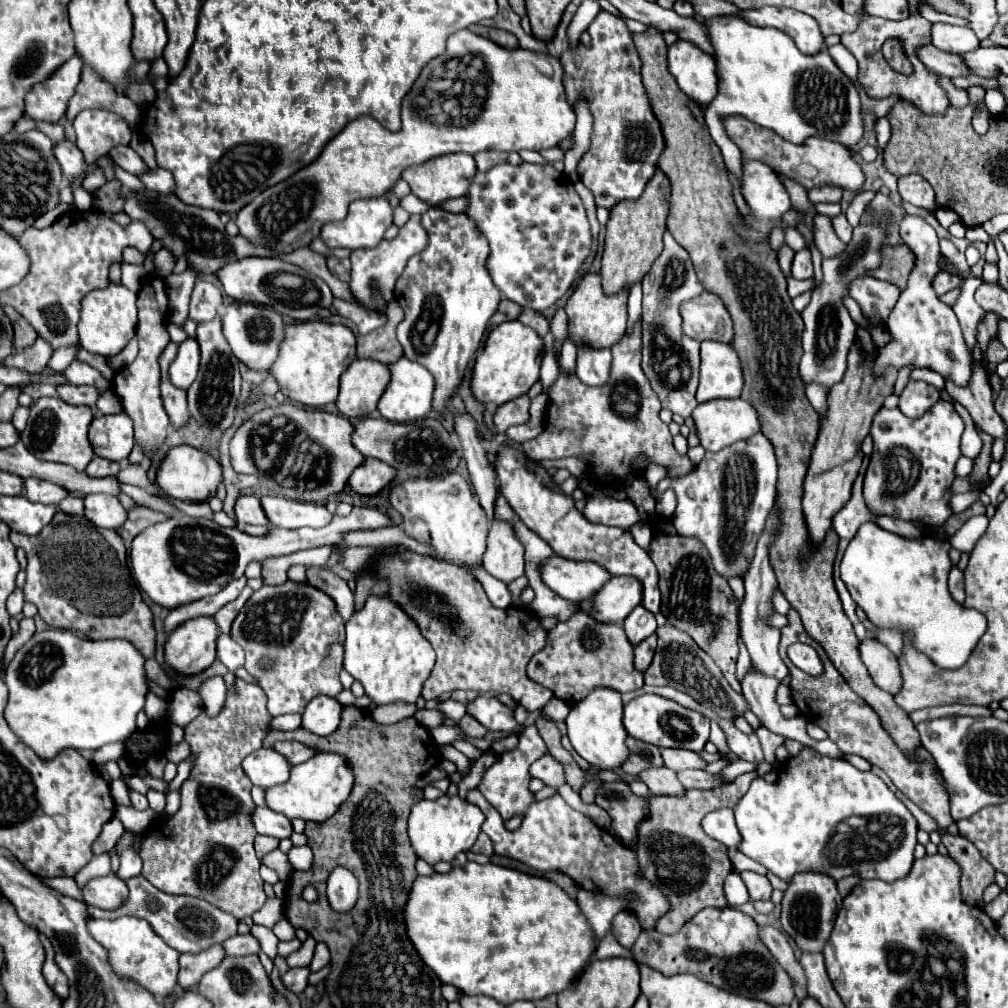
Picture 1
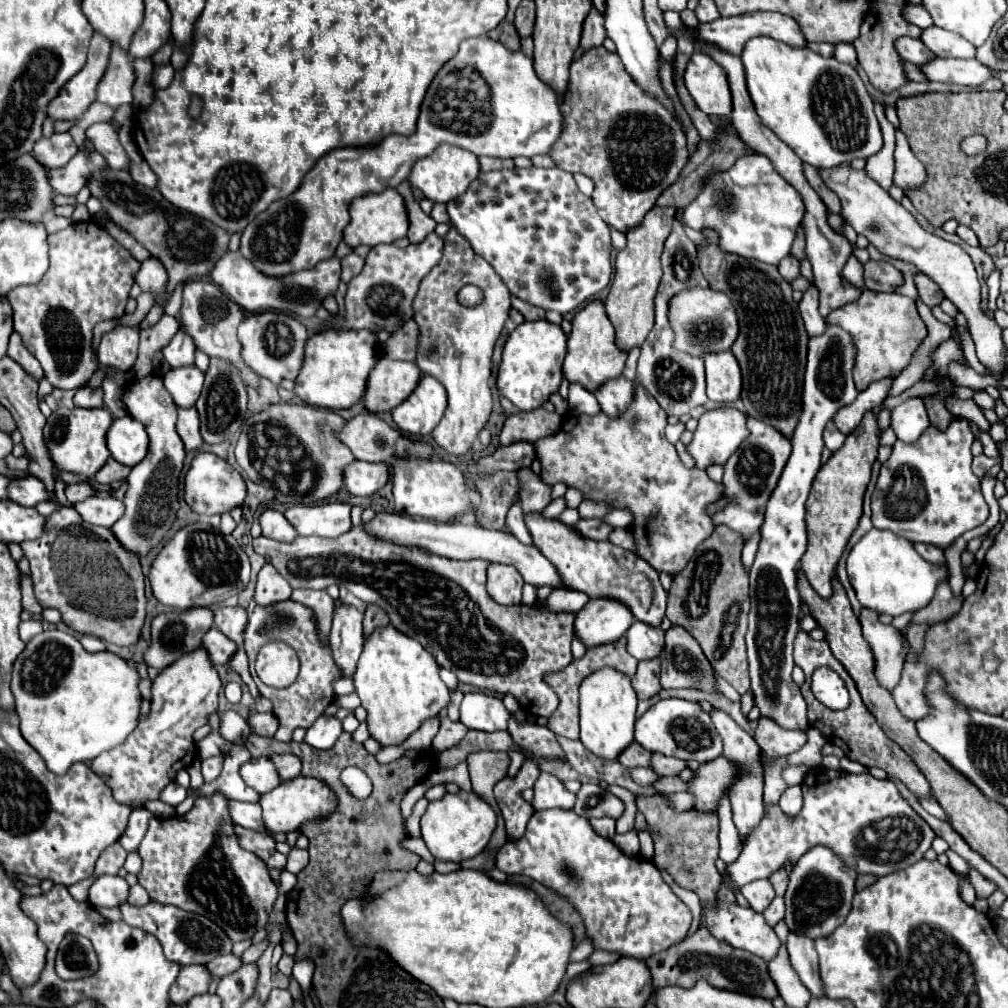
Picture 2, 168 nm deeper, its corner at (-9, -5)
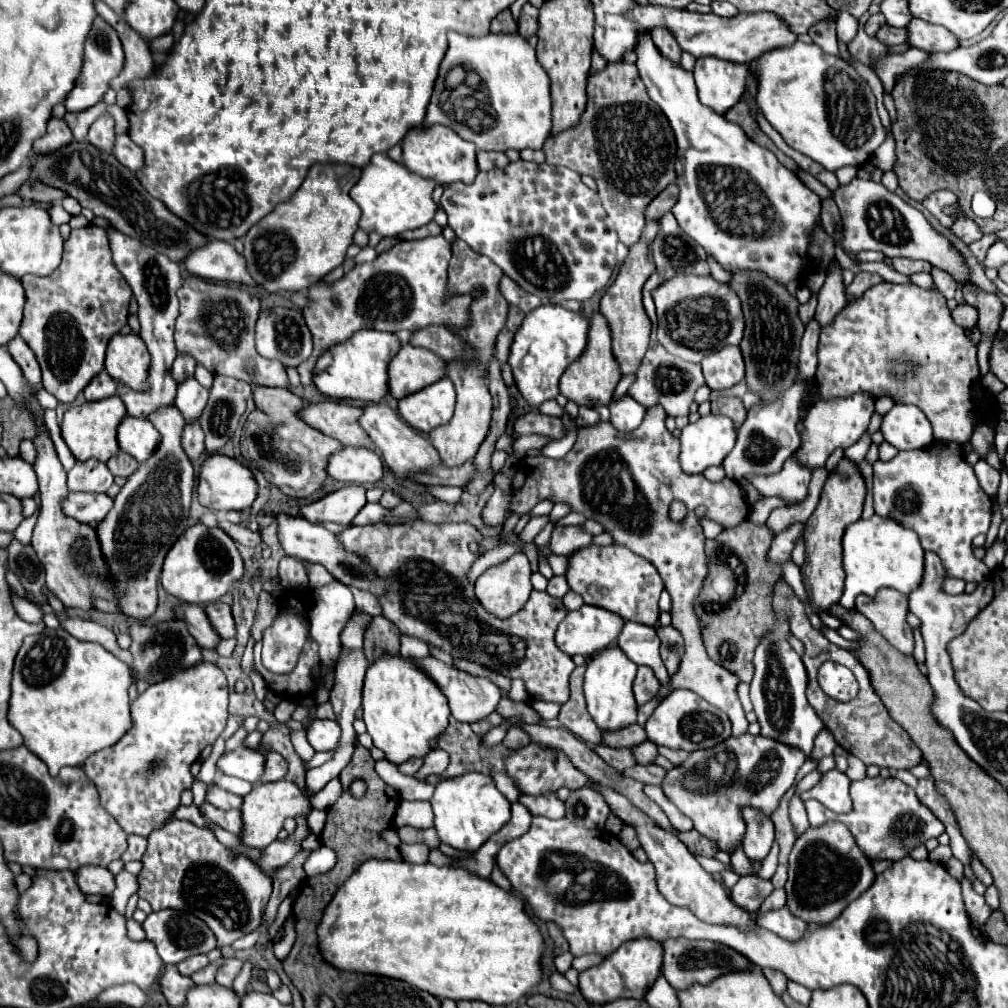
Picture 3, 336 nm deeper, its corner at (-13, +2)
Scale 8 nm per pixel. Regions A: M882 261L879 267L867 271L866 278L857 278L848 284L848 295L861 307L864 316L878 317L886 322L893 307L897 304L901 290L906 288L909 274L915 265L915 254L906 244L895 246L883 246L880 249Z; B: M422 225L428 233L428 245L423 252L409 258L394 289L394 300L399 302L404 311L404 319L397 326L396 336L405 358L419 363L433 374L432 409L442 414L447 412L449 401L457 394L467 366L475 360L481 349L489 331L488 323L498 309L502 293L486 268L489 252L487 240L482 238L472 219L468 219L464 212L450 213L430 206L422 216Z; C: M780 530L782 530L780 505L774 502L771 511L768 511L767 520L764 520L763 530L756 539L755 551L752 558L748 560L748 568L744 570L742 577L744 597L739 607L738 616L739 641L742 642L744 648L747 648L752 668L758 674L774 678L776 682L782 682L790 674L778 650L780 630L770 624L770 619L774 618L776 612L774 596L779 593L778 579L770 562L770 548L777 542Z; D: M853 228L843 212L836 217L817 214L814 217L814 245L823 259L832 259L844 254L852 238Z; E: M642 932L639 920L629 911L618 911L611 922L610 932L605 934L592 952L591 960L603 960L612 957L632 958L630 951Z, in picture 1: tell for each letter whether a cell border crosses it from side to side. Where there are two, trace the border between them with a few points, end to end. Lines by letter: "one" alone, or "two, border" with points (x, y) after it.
A: two, border (867, 277), (887, 280), (900, 290)
B: one
C: one
D: two, border (830, 218), (832, 229), (846, 244)
E: two, border (610, 932), (624, 948), (630, 949)

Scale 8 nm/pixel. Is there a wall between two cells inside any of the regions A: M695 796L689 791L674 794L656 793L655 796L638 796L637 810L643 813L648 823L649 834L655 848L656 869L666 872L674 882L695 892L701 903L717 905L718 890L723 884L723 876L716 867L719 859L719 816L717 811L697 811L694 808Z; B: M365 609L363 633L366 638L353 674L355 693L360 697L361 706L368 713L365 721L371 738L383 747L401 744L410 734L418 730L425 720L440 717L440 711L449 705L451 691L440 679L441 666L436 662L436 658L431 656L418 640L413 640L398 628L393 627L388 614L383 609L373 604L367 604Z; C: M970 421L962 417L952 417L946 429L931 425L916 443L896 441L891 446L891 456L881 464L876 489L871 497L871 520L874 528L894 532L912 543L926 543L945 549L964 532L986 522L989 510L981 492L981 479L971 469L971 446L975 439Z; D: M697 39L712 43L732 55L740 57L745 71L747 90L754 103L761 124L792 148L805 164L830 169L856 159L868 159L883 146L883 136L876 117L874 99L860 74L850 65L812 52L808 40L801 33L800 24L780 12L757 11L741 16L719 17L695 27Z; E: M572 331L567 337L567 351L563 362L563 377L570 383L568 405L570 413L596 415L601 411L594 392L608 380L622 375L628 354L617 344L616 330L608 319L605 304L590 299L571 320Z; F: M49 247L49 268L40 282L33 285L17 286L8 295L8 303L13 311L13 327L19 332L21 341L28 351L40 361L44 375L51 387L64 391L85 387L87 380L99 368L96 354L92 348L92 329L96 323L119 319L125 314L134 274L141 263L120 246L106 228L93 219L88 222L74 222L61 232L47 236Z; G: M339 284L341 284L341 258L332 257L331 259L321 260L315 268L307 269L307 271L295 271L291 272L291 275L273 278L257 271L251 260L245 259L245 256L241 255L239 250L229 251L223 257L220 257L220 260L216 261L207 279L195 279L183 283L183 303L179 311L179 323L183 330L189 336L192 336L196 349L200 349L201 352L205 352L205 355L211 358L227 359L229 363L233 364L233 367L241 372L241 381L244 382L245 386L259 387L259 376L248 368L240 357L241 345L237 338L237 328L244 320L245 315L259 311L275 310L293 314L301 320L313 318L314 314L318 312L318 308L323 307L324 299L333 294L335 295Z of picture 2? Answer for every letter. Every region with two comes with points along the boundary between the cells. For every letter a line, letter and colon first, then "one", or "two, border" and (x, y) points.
A: two, border (662, 795), (677, 811), (692, 807)
B: two, border (389, 623), (385, 626), (376, 627), (366, 637)
C: one
D: two, border (805, 47), (793, 47), (769, 35), (756, 35), (743, 46), (740, 56)
E: two, border (570, 383), (578, 381), (593, 393)
F: one
G: two, border (208, 278), (228, 295), (246, 313)

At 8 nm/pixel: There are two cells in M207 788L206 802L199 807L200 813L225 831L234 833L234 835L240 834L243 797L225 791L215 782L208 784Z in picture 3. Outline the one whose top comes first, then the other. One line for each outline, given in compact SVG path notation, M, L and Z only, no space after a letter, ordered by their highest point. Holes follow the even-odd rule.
M215 782L210 783L210 785L208 784L207 788L205 801L214 805L214 807L222 810L241 810L243 808L243 797L225 791L225 789L220 788Z
M207 802L203 803L203 805L199 807L199 810L206 819L215 823L217 826L222 827L225 831L234 833L234 835L240 834L242 830L241 810L222 810Z

